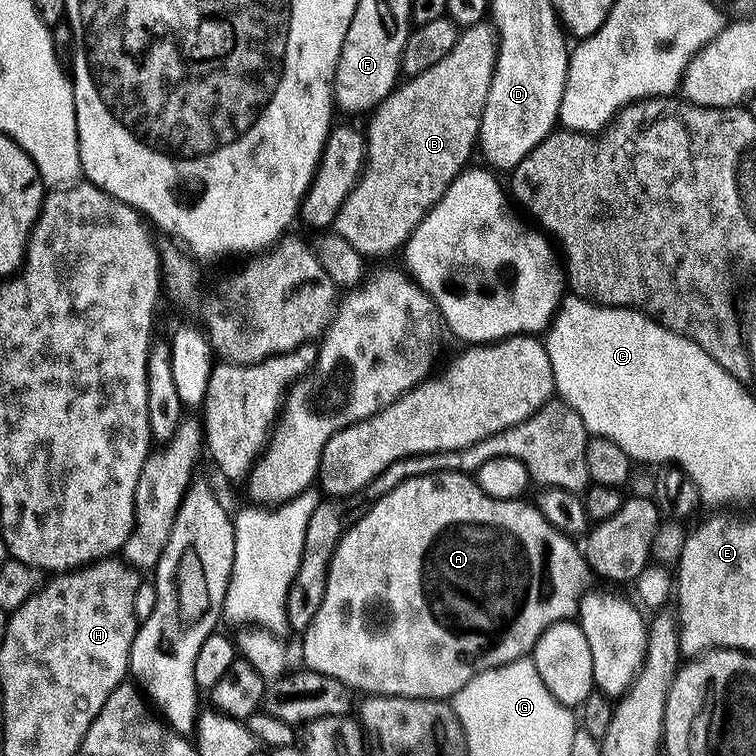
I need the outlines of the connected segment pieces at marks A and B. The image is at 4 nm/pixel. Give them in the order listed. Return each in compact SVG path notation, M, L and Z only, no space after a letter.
M444 472L441 476L416 476L413 480L404 480L397 488L390 489L377 504L375 501L369 507L357 524L344 533L332 556L324 597L314 618L302 633L304 660L308 663L305 665L321 676L331 676L349 689L361 688L361 693L364 694L405 698L451 698L479 672L527 657L536 647L536 639L550 625L571 621L579 613L580 597L585 595L584 583L587 582L588 576L590 577L590 569L583 551L579 547L575 548L573 541L558 531L535 503L523 504L524 502L520 498L490 498L476 485L471 475L455 476L452 472Z
M492 23L463 29L446 58L430 66L430 70L422 70L422 74L407 77L379 106L372 109L367 117L363 172L336 213L332 225L333 231L338 232L337 237L352 245L362 257L380 256L407 244L412 231L440 201L454 177L471 161L468 159L472 156L472 147L474 150L478 144L480 123L490 94L490 82L494 78L497 47L496 28Z

